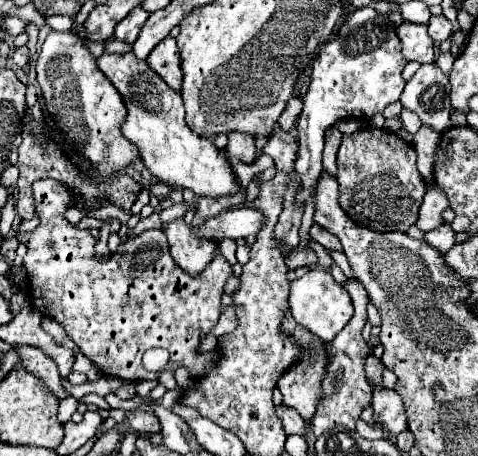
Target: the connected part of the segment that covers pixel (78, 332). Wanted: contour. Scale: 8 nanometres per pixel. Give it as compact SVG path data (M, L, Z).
M36 180L32 184L32 194L40 224L28 232L16 230L18 242L28 248L24 256L28 300L42 316L60 322L84 356L88 356L102 372L106 372L106 376L116 376L128 382L152 380L160 376L160 372L146 372L142 368L142 354L148 348L166 348L170 352L170 362L164 370L186 368L196 380L204 378L204 374L218 366L222 352L218 352L218 348L200 352L200 340L212 332L220 318L224 284L230 278L230 264L220 256L220 252L216 254L214 264L210 264L198 278L190 278L176 264L172 264L172 258L168 258L166 234L162 230L146 230L126 244L120 244L118 250L112 252L112 256L136 256L140 264L132 264L130 268L106 268L106 262L92 258L92 244L96 238L92 238L88 230L76 228L66 220L66 210L74 206L70 188L58 180Z

